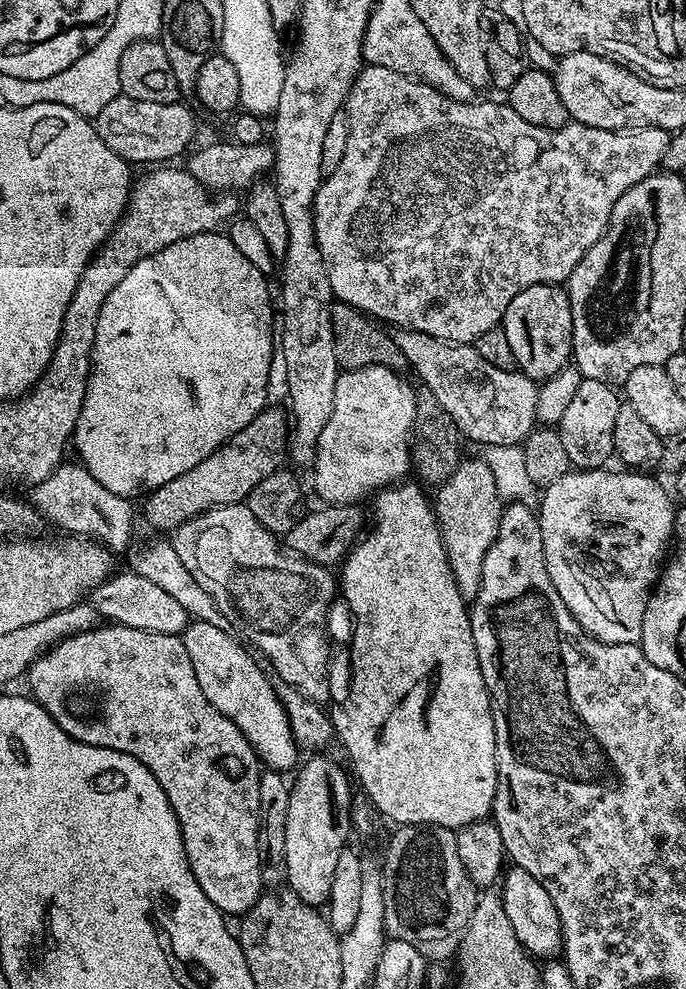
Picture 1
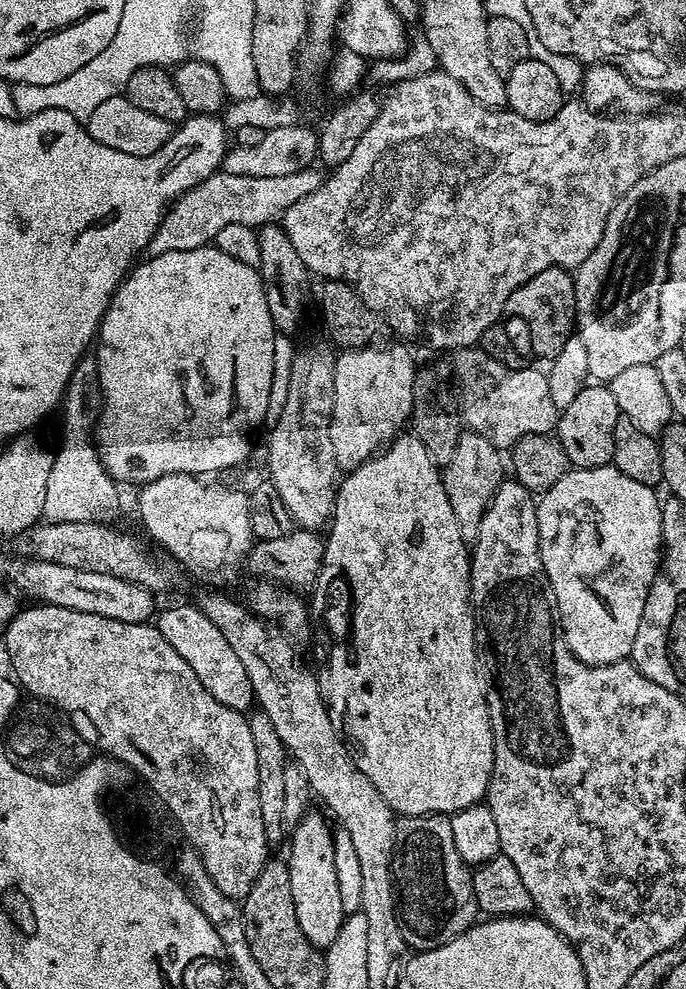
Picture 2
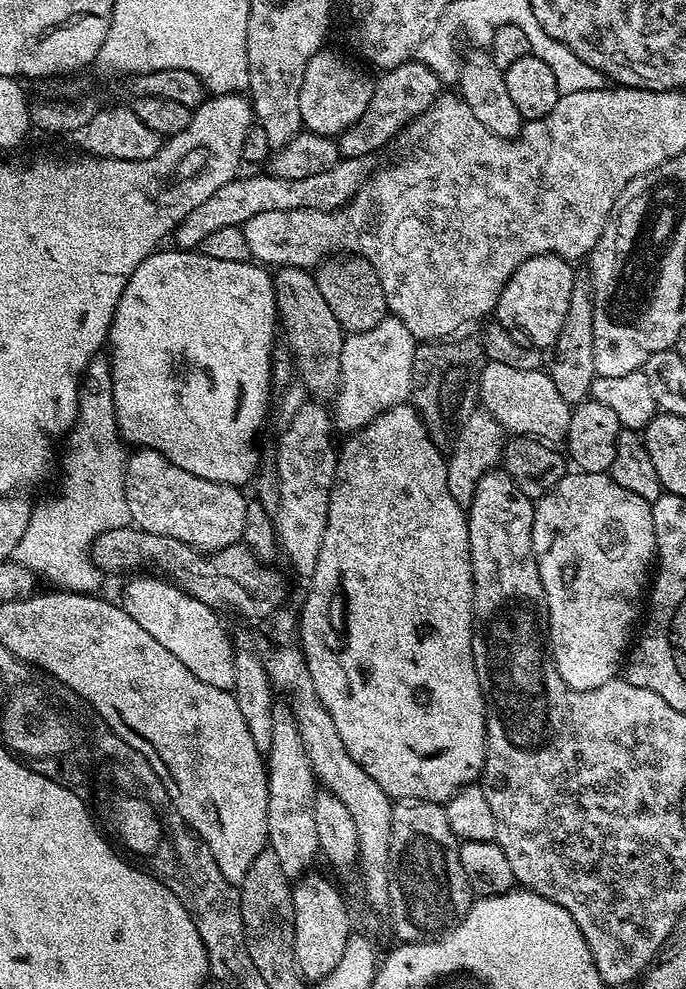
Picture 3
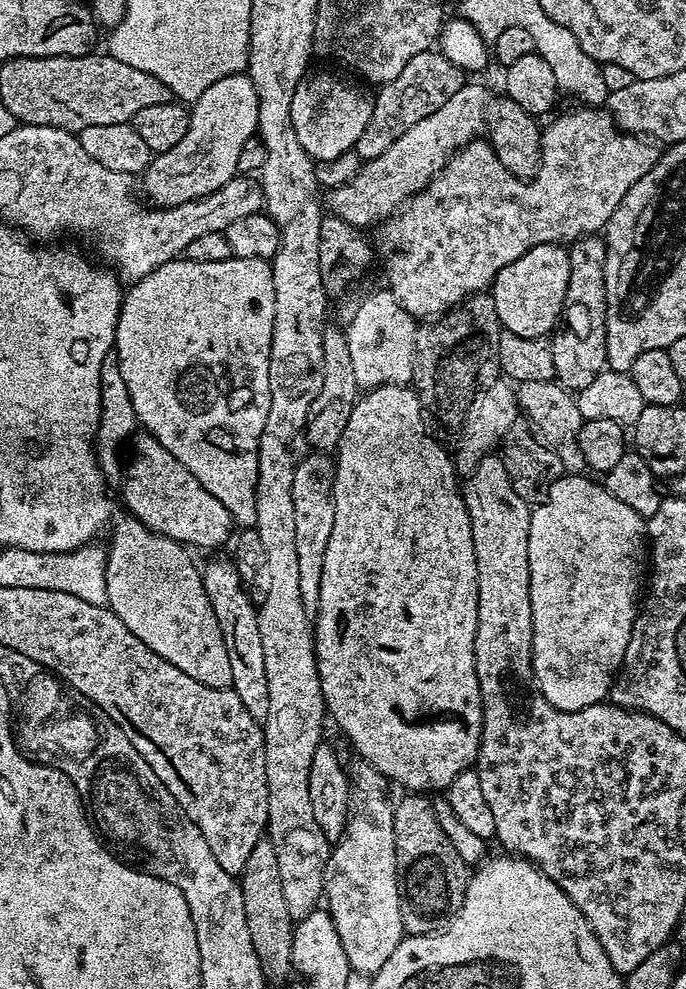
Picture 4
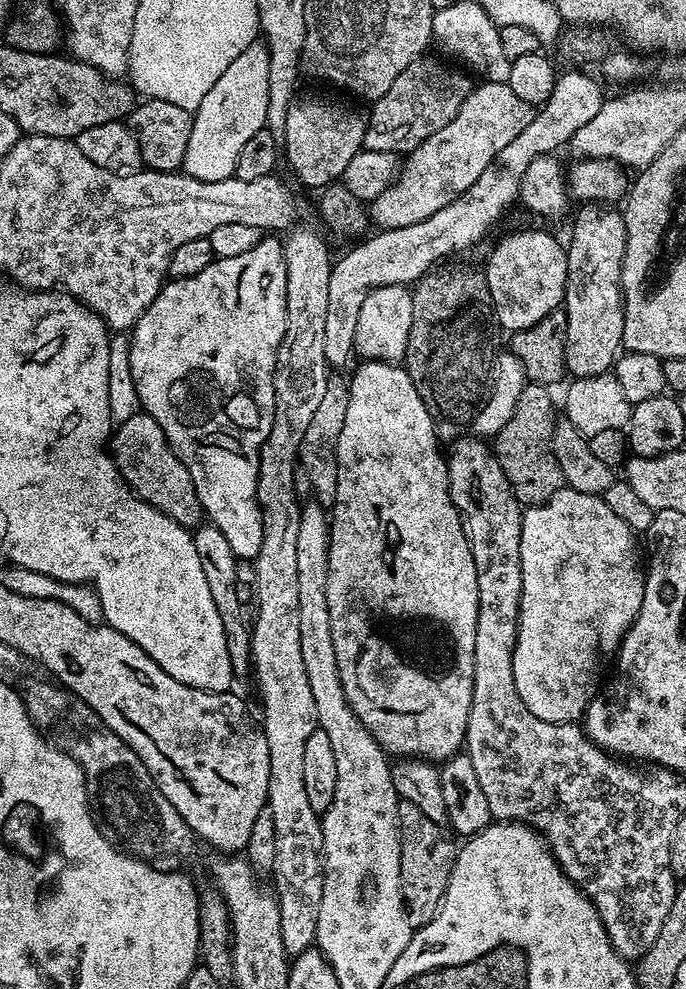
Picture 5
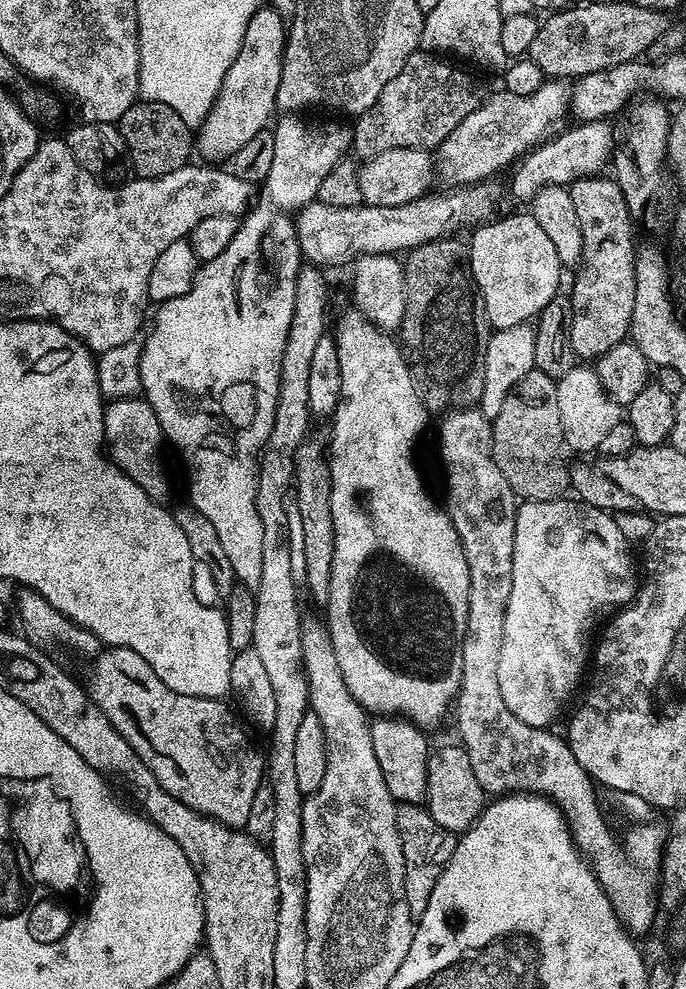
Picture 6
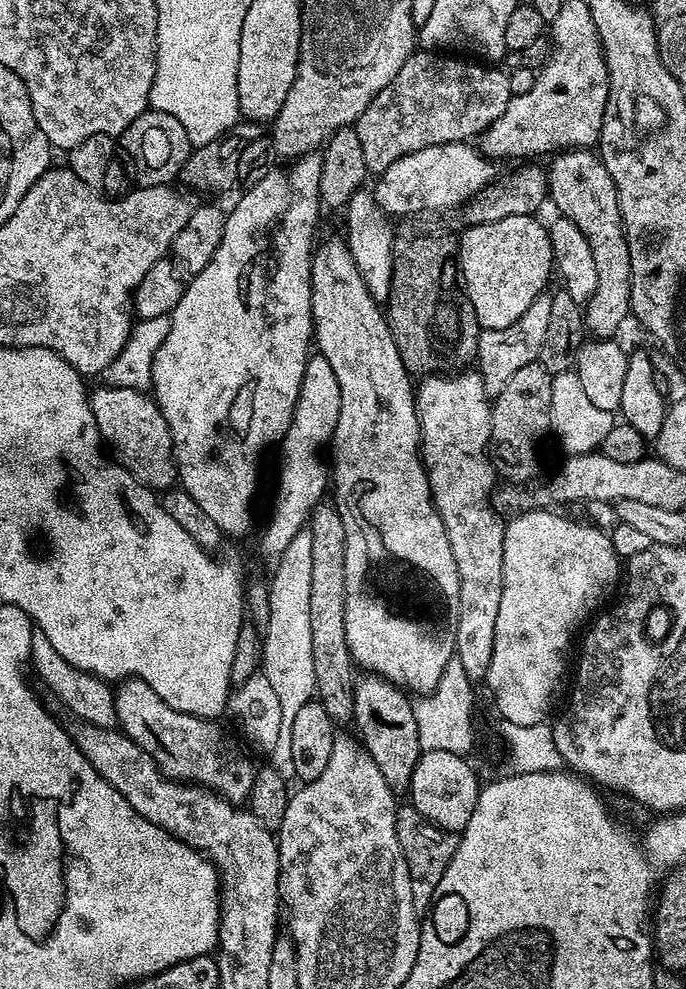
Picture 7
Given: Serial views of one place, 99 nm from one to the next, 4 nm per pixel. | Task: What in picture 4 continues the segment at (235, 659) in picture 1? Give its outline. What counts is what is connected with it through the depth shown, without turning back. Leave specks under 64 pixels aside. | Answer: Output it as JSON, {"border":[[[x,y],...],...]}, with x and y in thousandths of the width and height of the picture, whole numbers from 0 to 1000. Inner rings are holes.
{"border":[[[181,520],[171,528],[163,551],[156,551],[155,557],[156,614],[184,629],[184,637],[294,694],[337,696],[329,649],[300,605],[293,575],[280,567],[281,559],[262,547],[220,538],[191,520]]]}

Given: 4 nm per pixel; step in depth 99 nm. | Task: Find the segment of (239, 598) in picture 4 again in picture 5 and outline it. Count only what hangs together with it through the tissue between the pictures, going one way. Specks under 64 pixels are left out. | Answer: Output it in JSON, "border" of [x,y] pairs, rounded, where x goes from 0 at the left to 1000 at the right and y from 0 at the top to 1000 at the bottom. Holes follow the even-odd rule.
{"border":[[[297,528],[280,538],[283,556],[289,556],[289,568],[294,568],[294,580],[300,593],[306,593],[306,605],[312,605],[312,613],[318,617],[318,625],[324,625],[324,637],[329,641],[329,657],[335,661],[335,673],[340,685],[350,686],[369,678],[367,670],[367,637],[362,625],[356,625],[357,614],[350,612],[343,601],[344,596],[344,571],[347,569],[341,556],[335,556],[335,546],[324,540],[308,528]]]}

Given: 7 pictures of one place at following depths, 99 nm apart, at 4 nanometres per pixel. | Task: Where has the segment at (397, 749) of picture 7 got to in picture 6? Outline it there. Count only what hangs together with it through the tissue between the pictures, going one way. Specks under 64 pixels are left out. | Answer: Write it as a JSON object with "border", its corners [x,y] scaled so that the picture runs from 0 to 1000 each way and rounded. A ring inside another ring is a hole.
{"border":[[[576,722],[550,723],[539,731],[539,751],[545,754],[545,763],[551,765],[557,787],[563,787],[563,799],[569,799],[571,806],[582,812],[617,814],[621,810],[621,783],[627,755],[624,756],[624,748],[618,744],[622,744],[620,737]]]}

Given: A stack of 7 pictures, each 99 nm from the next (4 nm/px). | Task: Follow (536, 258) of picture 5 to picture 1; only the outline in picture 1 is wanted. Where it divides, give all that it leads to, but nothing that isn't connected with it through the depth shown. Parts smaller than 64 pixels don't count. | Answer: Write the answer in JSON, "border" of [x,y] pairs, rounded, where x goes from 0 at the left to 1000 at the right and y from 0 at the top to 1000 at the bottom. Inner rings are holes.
{"border":[[[818,288],[767,289],[767,293],[738,309],[732,331],[749,354],[752,372],[762,380],[792,386],[813,378],[813,374],[829,371],[834,364],[834,314],[831,301]]]}

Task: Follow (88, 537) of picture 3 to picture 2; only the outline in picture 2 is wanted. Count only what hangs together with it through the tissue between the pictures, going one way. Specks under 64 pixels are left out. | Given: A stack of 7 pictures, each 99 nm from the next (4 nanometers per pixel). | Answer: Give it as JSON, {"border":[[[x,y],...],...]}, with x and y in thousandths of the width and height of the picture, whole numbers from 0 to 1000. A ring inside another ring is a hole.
{"border":[[[124,358],[108,370],[108,378],[102,378],[102,386],[93,395],[93,403],[90,405],[90,414],[93,418],[87,421],[87,450],[80,450],[79,460],[76,462],[76,470],[73,471],[73,484],[67,486],[67,512],[64,513],[63,525],[70,528],[125,528],[133,526],[136,528],[152,524],[156,518],[163,518],[169,514],[169,493],[172,494],[171,486],[163,484],[163,481],[149,471],[146,460],[140,454],[140,447],[137,438],[140,435],[140,426],[146,423],[146,412],[149,411],[149,394],[146,393],[146,379],[143,378],[143,370],[140,369],[138,359]]]}

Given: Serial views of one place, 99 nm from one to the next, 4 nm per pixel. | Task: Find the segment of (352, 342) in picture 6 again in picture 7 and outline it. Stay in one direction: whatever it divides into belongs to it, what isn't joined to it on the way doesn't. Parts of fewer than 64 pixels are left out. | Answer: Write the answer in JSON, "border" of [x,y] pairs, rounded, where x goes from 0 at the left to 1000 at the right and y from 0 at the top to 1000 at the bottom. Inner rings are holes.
{"border":[[[484,239],[480,243],[472,243],[468,247],[465,244],[459,248],[455,257],[455,334],[459,351],[466,351],[462,352],[465,359],[472,360],[475,366],[481,366],[487,379],[493,381],[493,390],[499,394],[499,419],[493,419],[493,431],[484,440],[481,450],[481,493],[485,498],[490,496],[487,509],[493,520],[499,520],[499,532],[504,532],[504,653],[513,662],[515,672],[525,674],[526,671],[535,680],[557,684],[596,701],[622,702],[636,697],[650,673],[665,663],[665,638],[671,616],[668,571],[662,569],[662,560],[656,560],[656,544],[650,540],[650,532],[644,524],[636,519],[624,477],[618,474],[612,419],[606,415],[602,381],[586,366],[583,355],[566,329],[564,319],[542,300],[539,293],[534,293],[534,285],[528,285],[528,277],[522,277],[522,269],[510,257],[506,242],[496,240],[494,243],[493,240]]]}

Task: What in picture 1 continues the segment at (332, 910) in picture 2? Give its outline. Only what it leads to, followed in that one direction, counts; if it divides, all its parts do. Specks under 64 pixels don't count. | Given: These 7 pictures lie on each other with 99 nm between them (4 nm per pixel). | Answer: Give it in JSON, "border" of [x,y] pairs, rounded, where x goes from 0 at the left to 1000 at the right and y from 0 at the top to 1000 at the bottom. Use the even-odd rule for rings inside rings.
{"border":[[[461,762],[456,763],[461,764],[456,768],[442,769],[440,776],[430,782],[431,789],[429,785],[424,790],[423,816],[417,818],[417,884],[420,885],[417,894],[436,910],[456,916],[477,915],[481,908],[481,896],[487,896],[487,880],[493,867],[501,862],[503,857],[509,856],[507,844],[515,844],[516,841],[513,831],[515,790],[500,771],[499,774],[488,772],[481,765],[472,763],[478,762]]]}

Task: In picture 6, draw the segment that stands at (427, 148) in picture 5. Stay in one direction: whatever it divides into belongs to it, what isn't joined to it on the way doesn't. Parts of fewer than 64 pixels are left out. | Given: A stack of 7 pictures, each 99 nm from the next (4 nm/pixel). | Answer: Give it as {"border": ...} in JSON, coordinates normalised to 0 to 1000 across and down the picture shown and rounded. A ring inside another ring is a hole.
{"border":[[[800,80],[789,89],[778,91],[778,95],[765,97],[739,91],[727,92],[720,94],[713,101],[710,98],[685,115],[679,115],[679,119],[673,119],[673,123],[668,123],[668,127],[662,127],[659,134],[641,145],[640,150],[634,151],[633,170],[640,181],[643,178],[653,185],[649,187],[687,188],[698,186],[717,180],[711,178],[732,173],[735,169],[739,171],[783,149],[806,132],[803,129],[821,119],[822,113],[825,117],[831,109],[829,86],[815,80]]]}

